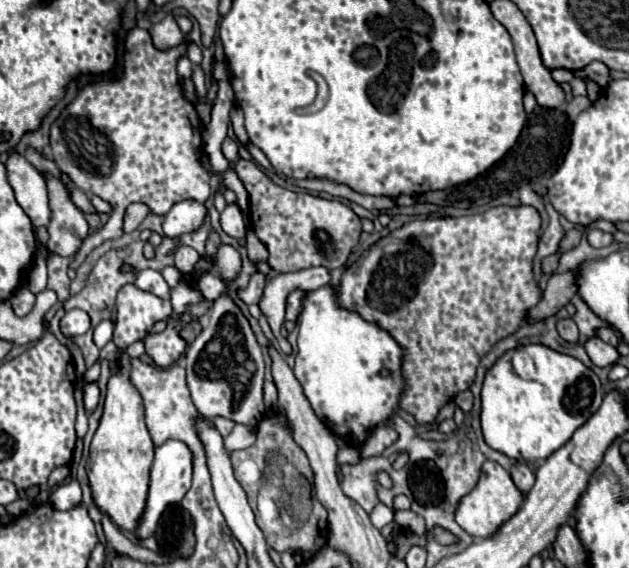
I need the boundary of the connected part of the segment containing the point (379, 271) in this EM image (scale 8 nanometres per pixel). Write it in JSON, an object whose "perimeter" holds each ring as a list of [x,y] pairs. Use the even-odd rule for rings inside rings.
{"perimeter":[[[496,206],[496,208],[486,210],[484,214],[474,214],[474,216],[414,220],[414,222],[408,222],[402,228],[394,230],[394,234],[390,232],[388,236],[380,238],[376,244],[372,244],[368,250],[364,250],[360,254],[360,258],[344,272],[344,276],[340,280],[340,286],[338,286],[340,288],[340,304],[344,304],[344,308],[352,308],[354,312],[360,312],[360,316],[364,316],[364,320],[378,322],[384,330],[392,332],[392,336],[406,348],[406,356],[404,356],[404,364],[402,364],[402,372],[404,372],[404,378],[406,378],[406,390],[400,398],[400,408],[410,412],[416,418],[418,424],[434,422],[440,406],[450,402],[458,392],[468,390],[474,376],[476,376],[476,368],[478,368],[478,362],[482,360],[482,356],[486,356],[486,352],[496,342],[500,342],[500,340],[508,338],[510,334],[514,334],[524,324],[526,312],[532,306],[538,304],[541,291],[538,284],[534,282],[534,276],[532,276],[532,262],[534,262],[536,248],[538,248],[540,224],[542,224],[540,214],[532,206]]]}

